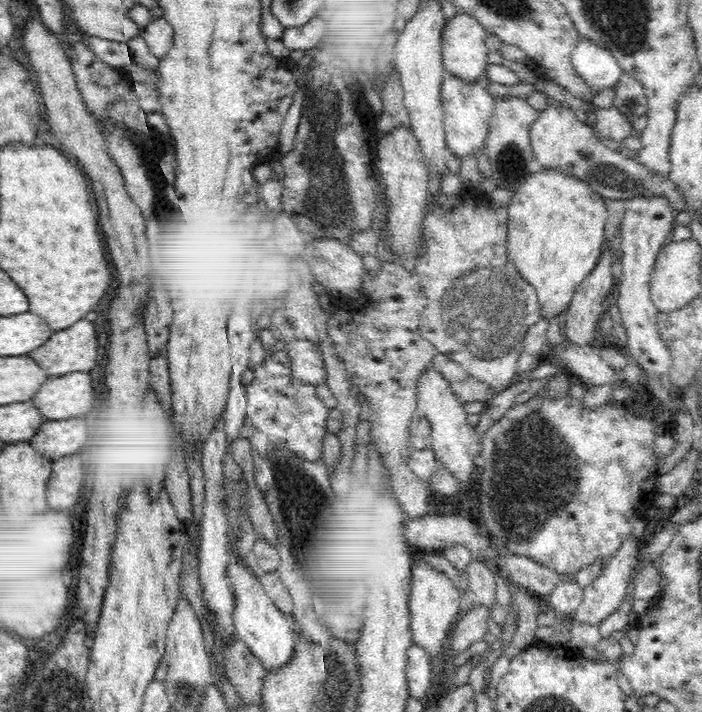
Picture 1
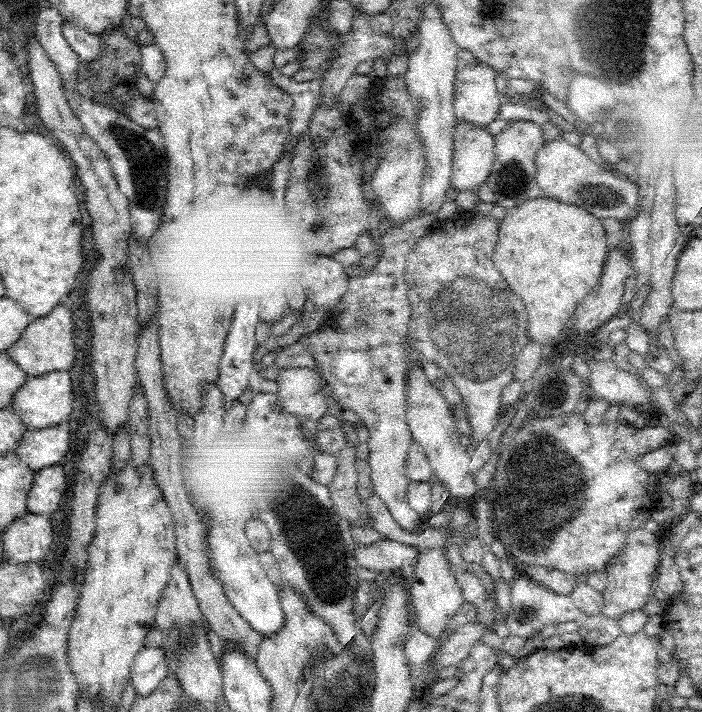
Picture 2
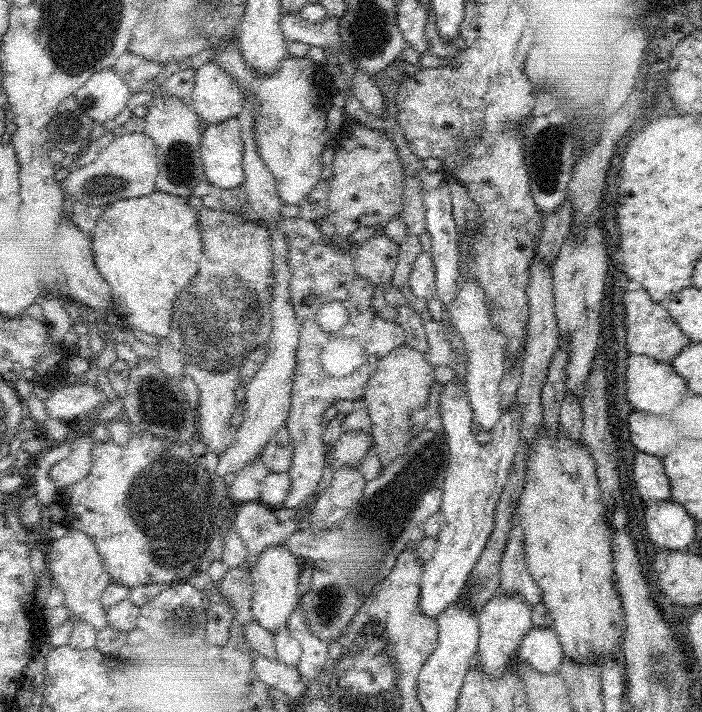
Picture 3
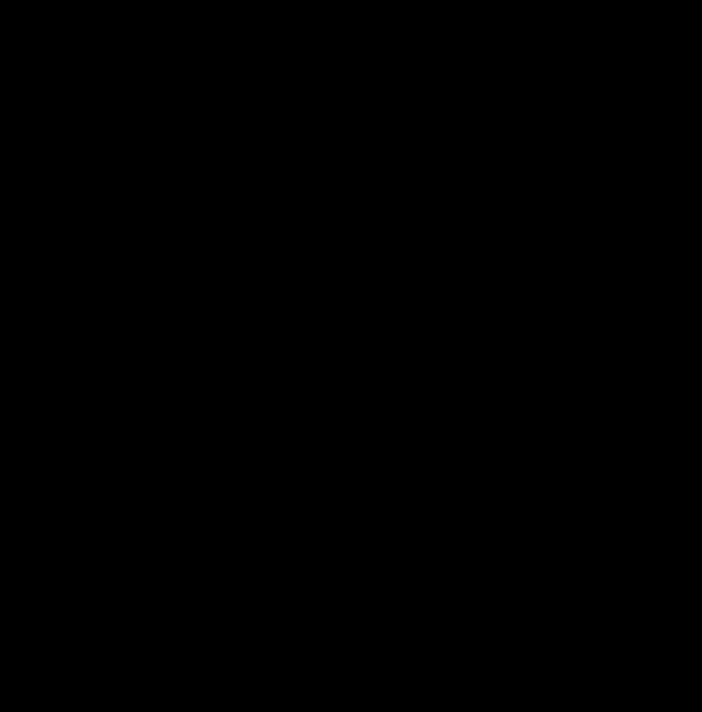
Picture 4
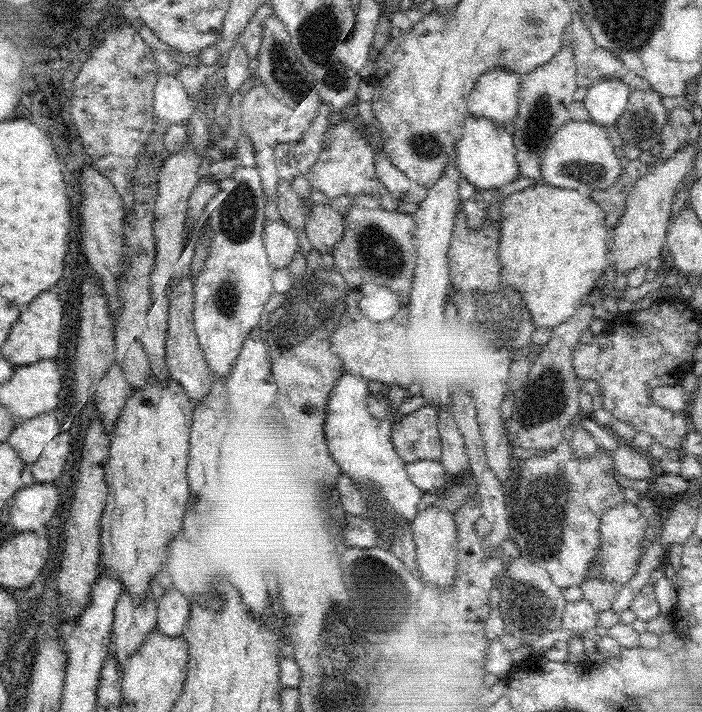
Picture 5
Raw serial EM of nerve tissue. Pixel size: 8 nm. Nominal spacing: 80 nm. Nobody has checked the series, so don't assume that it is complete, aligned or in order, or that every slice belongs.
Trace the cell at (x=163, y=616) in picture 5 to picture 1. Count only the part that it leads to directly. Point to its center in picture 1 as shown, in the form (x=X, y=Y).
(x=155, y=702)

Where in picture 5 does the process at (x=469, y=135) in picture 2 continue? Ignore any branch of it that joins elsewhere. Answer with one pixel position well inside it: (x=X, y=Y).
(x=487, y=155)

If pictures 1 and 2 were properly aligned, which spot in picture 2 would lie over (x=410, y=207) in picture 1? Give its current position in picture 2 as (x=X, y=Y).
(x=400, y=222)

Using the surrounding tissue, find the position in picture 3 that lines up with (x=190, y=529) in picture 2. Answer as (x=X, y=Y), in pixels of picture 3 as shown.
(x=503, y=519)

